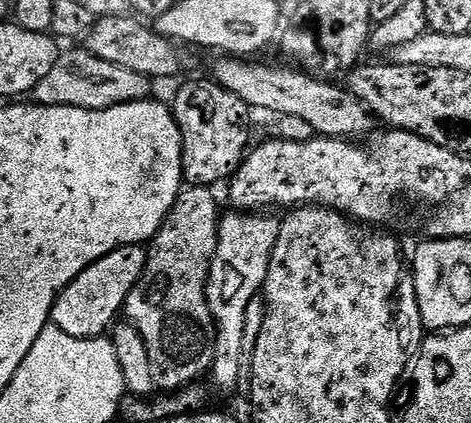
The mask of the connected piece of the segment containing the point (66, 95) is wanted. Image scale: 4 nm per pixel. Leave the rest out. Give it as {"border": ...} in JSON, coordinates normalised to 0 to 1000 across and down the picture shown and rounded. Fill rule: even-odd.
{"border":[[[163,109],[157,123],[132,121],[117,158],[74,203],[68,234],[81,246],[104,251],[159,251],[185,260],[221,260],[242,255],[248,246],[276,246],[289,236],[318,234],[321,191],[304,175],[287,175],[287,165],[270,165],[270,156],[244,156],[236,147],[219,147],[219,137],[202,137],[202,128]]]}

